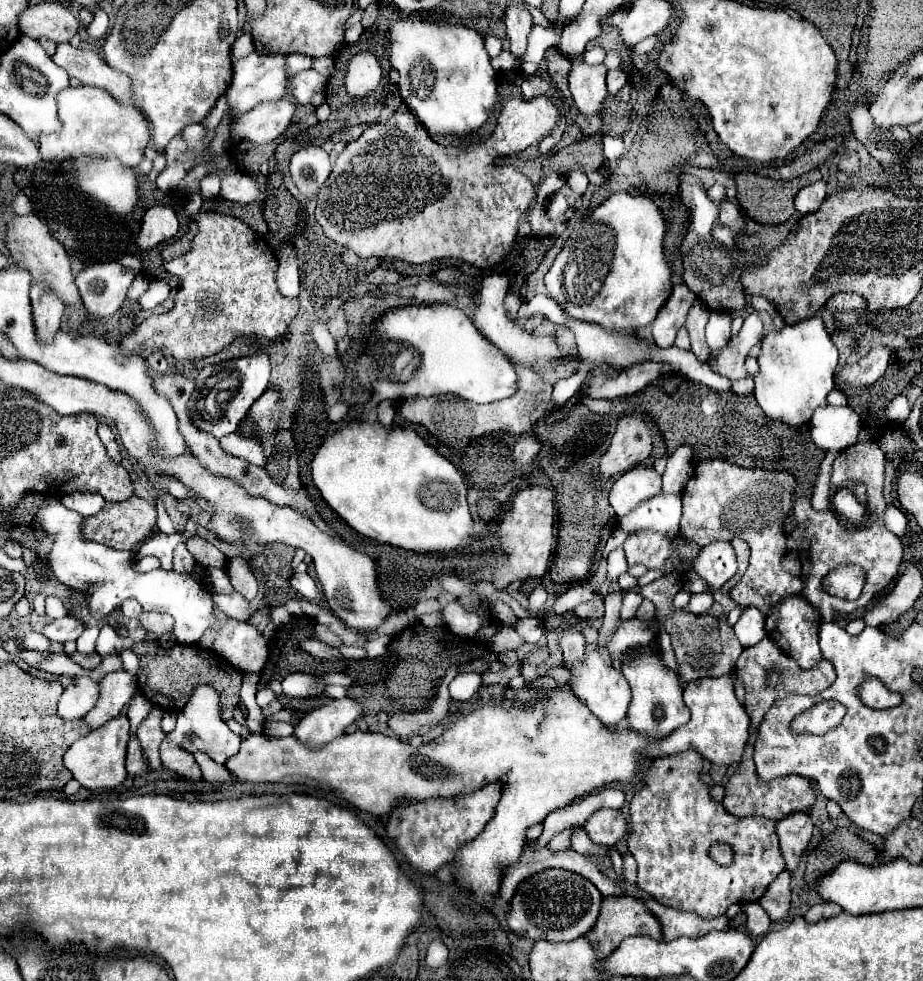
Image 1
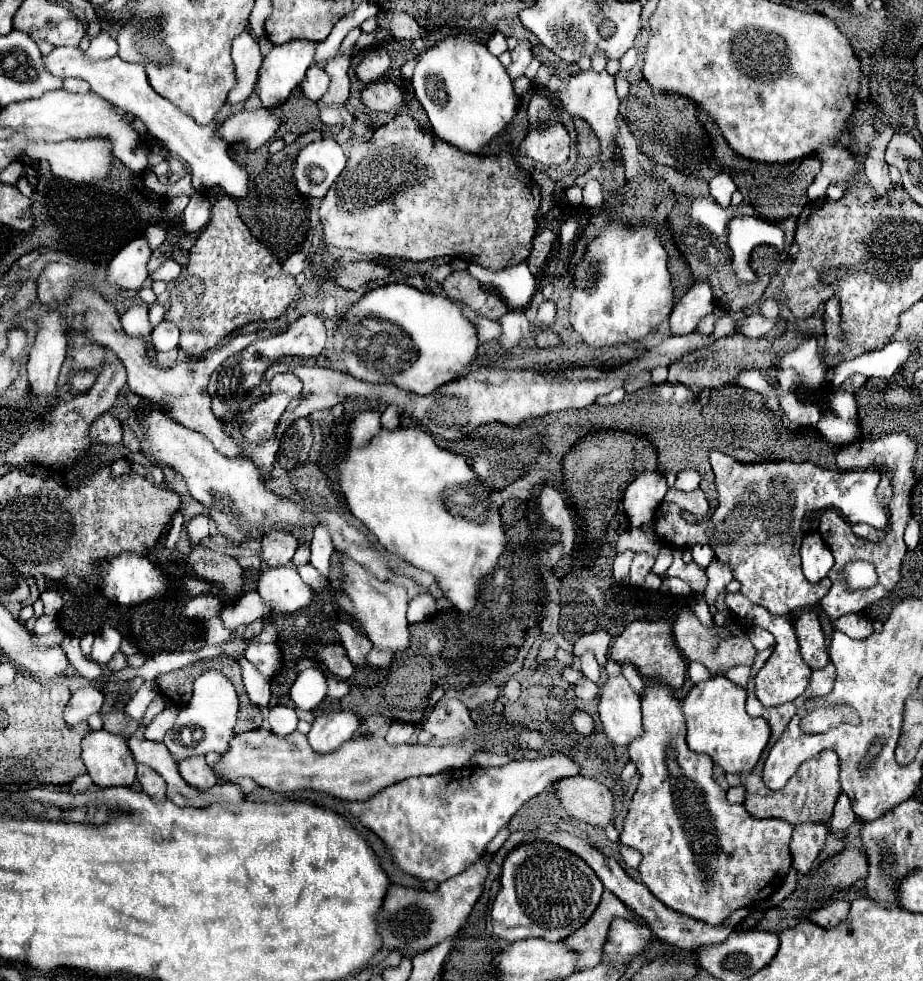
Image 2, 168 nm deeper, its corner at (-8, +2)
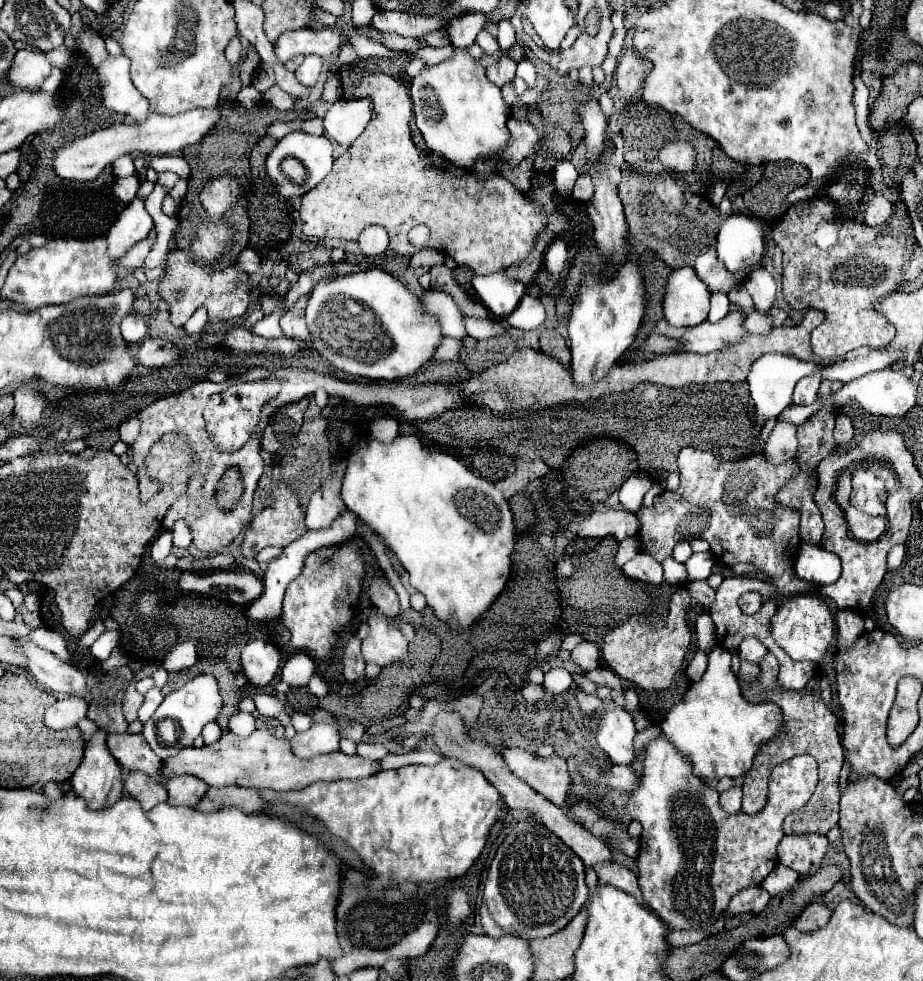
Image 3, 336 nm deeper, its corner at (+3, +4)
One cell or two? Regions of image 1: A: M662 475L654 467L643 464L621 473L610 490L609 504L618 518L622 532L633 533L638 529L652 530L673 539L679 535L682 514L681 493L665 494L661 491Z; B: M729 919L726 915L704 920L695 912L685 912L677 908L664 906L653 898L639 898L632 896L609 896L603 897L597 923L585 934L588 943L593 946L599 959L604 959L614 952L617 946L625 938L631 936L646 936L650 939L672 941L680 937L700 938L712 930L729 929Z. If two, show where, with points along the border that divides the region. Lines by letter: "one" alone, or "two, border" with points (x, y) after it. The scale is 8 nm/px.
A: two, border (660, 491), (640, 502), (625, 515), (618, 518)
B: two, border (638, 899), (657, 919), (663, 939)

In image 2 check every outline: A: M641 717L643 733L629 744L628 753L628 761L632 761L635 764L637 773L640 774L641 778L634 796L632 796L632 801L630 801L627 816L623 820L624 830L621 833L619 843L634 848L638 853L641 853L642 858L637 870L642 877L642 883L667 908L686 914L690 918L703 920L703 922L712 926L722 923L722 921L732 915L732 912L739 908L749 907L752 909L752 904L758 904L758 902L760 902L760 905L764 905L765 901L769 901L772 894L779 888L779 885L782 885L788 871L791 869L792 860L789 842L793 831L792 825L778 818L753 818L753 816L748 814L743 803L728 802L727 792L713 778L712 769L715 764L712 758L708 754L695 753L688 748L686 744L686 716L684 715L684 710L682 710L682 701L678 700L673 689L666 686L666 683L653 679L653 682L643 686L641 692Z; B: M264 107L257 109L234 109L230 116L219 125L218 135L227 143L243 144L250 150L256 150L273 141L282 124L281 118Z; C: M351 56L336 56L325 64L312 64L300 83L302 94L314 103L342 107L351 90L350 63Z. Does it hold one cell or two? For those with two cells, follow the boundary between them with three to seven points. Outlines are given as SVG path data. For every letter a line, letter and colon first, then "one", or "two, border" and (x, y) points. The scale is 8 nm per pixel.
A: one
B: one
C: two, border (324, 64), (324, 70), (329, 77), (329, 83), (327, 90), (320, 98), (320, 102)

